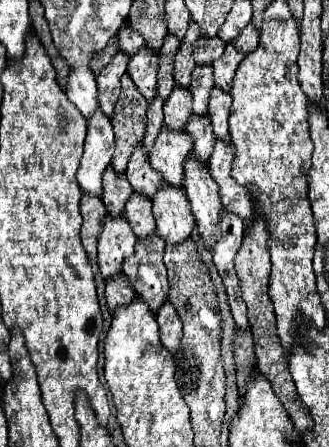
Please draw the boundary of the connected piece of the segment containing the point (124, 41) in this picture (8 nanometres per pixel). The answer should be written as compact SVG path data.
M125 23L125 25L119 29L119 45L121 45L121 51L123 51L123 53L133 55L133 53L137 53L137 51L145 45L145 39L139 37L139 33L133 31L129 23Z

